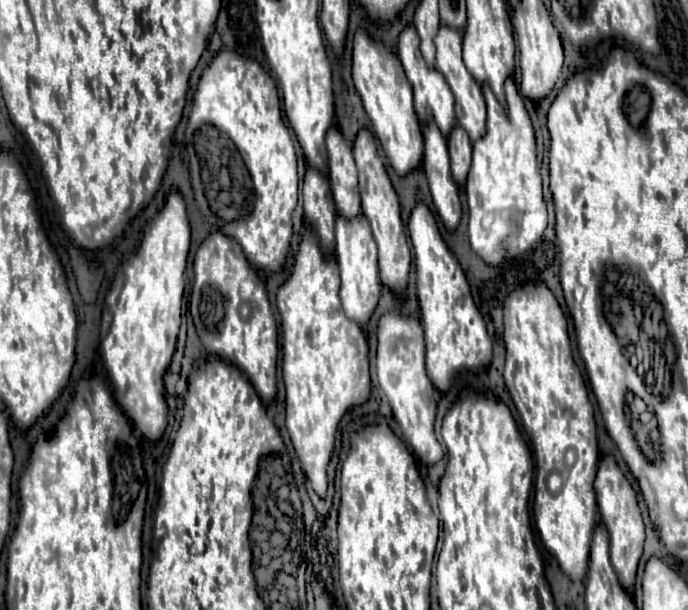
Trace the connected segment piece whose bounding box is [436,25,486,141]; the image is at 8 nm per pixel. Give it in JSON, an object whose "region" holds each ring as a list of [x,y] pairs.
{"region":[[[442,25],[442,31],[436,35],[436,69],[444,75],[448,87],[456,97],[456,121],[468,133],[470,141],[478,141],[486,133],[486,103],[482,97],[480,85],[472,79],[462,63],[462,33],[454,31],[452,27]]]}

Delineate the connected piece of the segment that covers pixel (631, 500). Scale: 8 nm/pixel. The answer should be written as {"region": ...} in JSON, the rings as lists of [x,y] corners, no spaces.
{"region":[[[604,457],[598,467],[598,475],[594,481],[596,487],[596,497],[598,497],[598,509],[602,515],[602,523],[608,529],[610,535],[610,561],[612,567],[618,575],[620,585],[630,593],[636,581],[636,569],[638,561],[642,555],[642,545],[644,545],[644,523],[640,509],[636,505],[636,493],[632,485],[626,481],[624,473],[618,469],[616,461],[612,457]]]}

